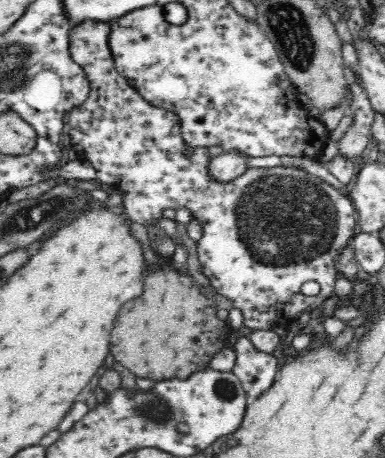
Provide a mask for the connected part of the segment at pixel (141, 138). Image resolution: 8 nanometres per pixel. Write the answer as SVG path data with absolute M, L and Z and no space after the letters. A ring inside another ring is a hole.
M85 20L79 25L73 26L69 39L69 53L75 63L78 63L85 73L90 85L90 92L87 99L69 111L69 119L67 119L68 134L71 137L72 148L77 152L79 159L87 160L95 170L97 170L96 182L103 187L113 186L122 191L122 201L130 220L141 223L147 227L150 245L157 254L167 258L171 252L172 244L167 241L164 231L157 226L157 220L162 217L163 209L179 209L185 207L191 212L192 217L200 223L202 227L202 236L196 247L199 259L199 269L207 276L210 284L215 290L233 301L233 307L240 309L244 316L243 326L248 327L251 331L275 330L276 327L284 328L299 319L303 312L318 311L323 301L329 298L333 292L335 280L338 278L338 270L335 265L335 255L341 247L345 247L349 243L349 239L354 237L358 230L356 211L351 199L346 192L337 190L323 179L316 179L307 173L302 167L272 167L272 168L247 168L243 175L236 177L233 181L217 182L209 176L209 163L212 157L209 155L208 147L198 147L196 149L187 148L181 133L180 120L173 112L162 108L155 107L147 102L145 98L133 86L127 83L127 80L116 70L114 66L113 54L111 53L108 39L110 38L110 27L108 22L100 22L95 20ZM306 281L315 281L319 283L320 292L316 296L305 296L301 292L301 285Z

